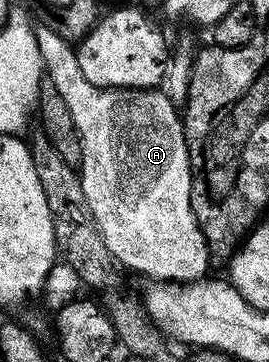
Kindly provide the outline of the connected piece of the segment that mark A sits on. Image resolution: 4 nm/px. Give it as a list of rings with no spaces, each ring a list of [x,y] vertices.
[[[43,25],[36,30],[37,45],[41,49],[43,58],[43,70],[45,75],[52,79],[53,84],[61,93],[62,100],[65,101],[66,108],[69,109],[70,116],[73,117],[73,125],[80,137],[82,163],[77,170],[81,189],[85,189],[85,201],[89,201],[89,209],[97,221],[97,229],[109,249],[109,253],[115,258],[116,264],[128,267],[131,271],[136,271],[139,275],[148,275],[146,278],[151,281],[166,281],[169,283],[193,283],[204,278],[208,274],[209,266],[207,259],[207,247],[205,237],[202,236],[201,229],[194,219],[193,209],[190,207],[190,159],[186,147],[186,137],[183,132],[183,120],[177,107],[171,103],[169,97],[159,89],[144,89],[142,87],[98,87],[85,81],[85,76],[81,74],[81,65],[77,65],[75,56],[76,48],[70,42],[61,38],[50,26]]]

